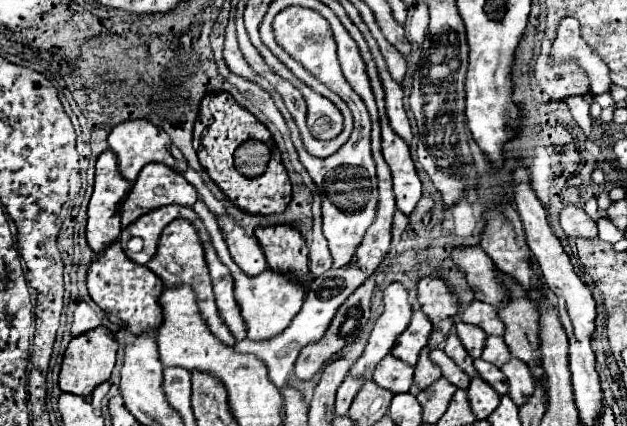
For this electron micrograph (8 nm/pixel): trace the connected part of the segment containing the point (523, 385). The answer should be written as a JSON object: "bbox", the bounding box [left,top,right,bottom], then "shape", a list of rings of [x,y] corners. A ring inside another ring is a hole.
{"bbox":[501,357,535,407],"shape":[[[511,357],[511,361],[501,367],[501,371],[505,373],[507,383],[509,383],[507,395],[513,399],[513,403],[517,407],[521,407],[521,403],[525,403],[525,399],[529,399],[529,395],[533,395],[533,391],[535,391],[535,383],[533,383],[529,367],[525,367],[525,363],[517,361],[517,357]]]}

